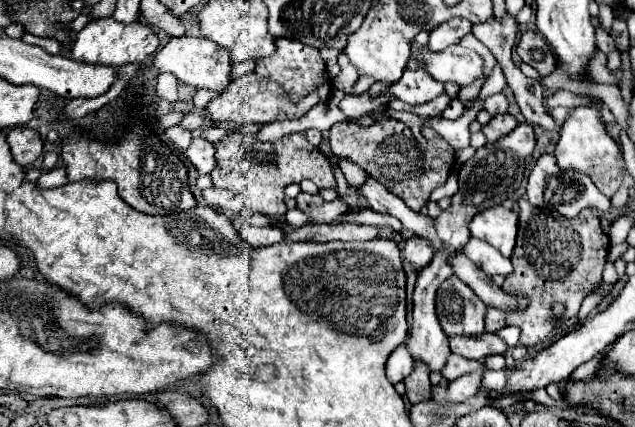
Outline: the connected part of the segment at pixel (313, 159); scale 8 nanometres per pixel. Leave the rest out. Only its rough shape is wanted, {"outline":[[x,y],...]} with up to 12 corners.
{"outline":[[304,133],[216,143],[214,187],[246,209],[284,215],[284,189],[334,187],[332,167]]}

